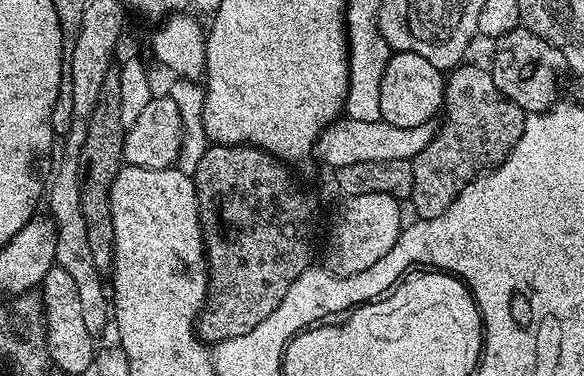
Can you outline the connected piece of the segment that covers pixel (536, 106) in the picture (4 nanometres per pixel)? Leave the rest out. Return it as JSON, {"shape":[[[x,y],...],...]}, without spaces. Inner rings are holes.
{"shape":[[[522,25],[496,40],[492,47],[491,70],[495,85],[499,85],[499,93],[515,101],[515,105],[519,105],[527,113],[548,111],[558,102],[557,86],[561,83],[561,74],[566,74],[567,68],[563,53],[559,53],[559,49],[551,45],[551,41],[531,33]]]}

